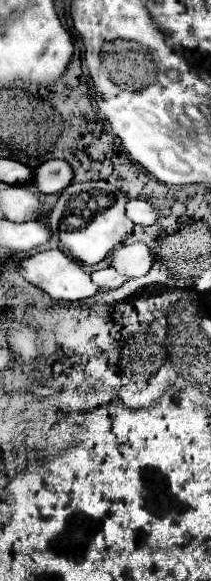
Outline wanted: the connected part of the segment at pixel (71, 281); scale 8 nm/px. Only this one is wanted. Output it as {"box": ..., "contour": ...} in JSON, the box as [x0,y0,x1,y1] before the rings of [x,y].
{"box":[17,250,99,300],"contour":[[[49,250],[49,252],[39,252],[35,256],[29,256],[21,264],[17,264],[17,272],[29,284],[41,288],[51,298],[57,298],[57,300],[83,300],[83,298],[89,298],[95,292],[99,292],[99,288],[91,282],[89,274],[81,268],[81,264],[77,260],[73,260],[71,256],[63,254],[61,250]]]}

